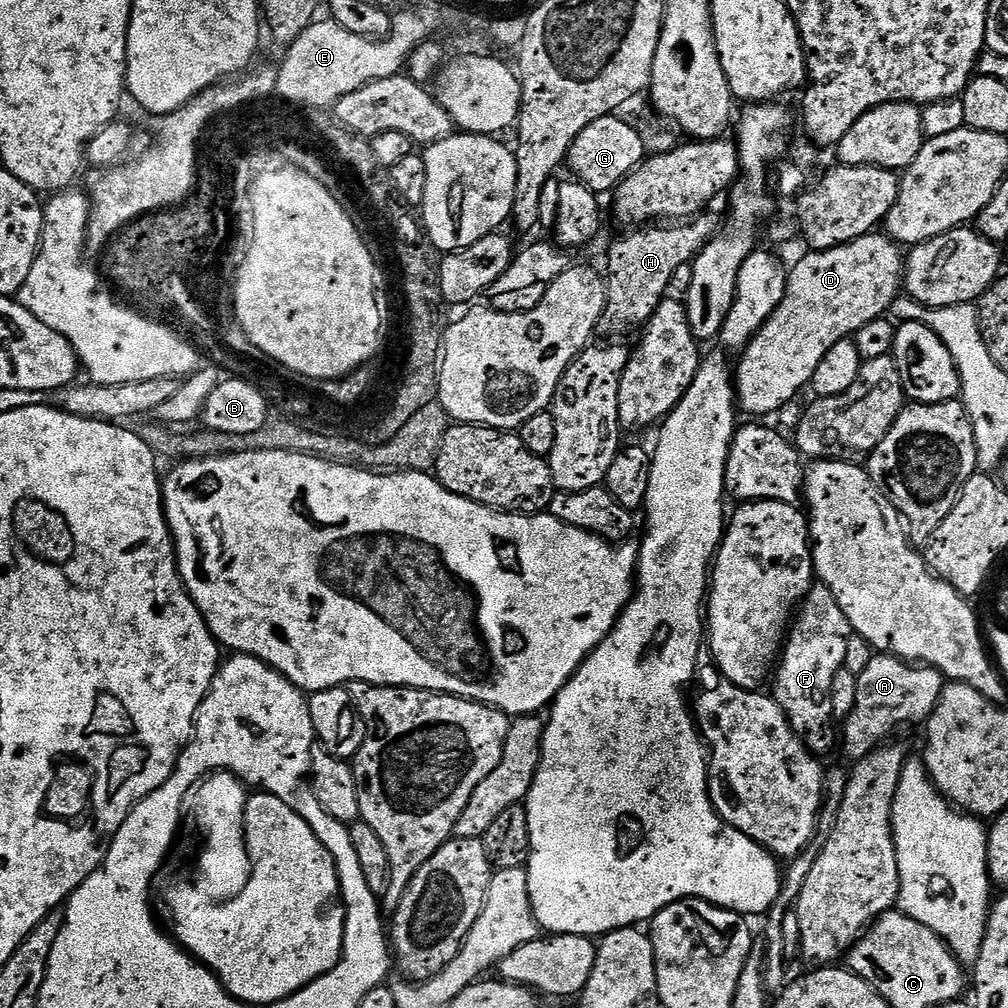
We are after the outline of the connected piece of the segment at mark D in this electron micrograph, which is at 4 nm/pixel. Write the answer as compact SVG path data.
M869 234L849 244L837 248L812 250L797 262L787 273L788 285L782 294L782 302L770 314L767 322L758 329L752 341L739 353L740 365L734 368L734 387L736 398L741 409L753 412L753 417L768 418L779 412L780 407L797 399L803 388L807 389L814 378L814 370L818 370L818 362L826 358L830 346L840 340L855 337L866 322L881 319L891 309L892 303L902 292L904 279L905 253L887 234Z

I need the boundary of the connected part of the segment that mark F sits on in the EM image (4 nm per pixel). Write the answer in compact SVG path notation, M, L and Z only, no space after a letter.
M813 583L802 601L802 607L791 621L790 631L774 672L774 699L779 702L790 726L807 748L820 758L824 758L838 744L837 733L836 736L832 733L832 683L834 674L845 667L847 643L853 634L850 622L846 614L842 614L842 606L838 606L832 591L825 584Z

